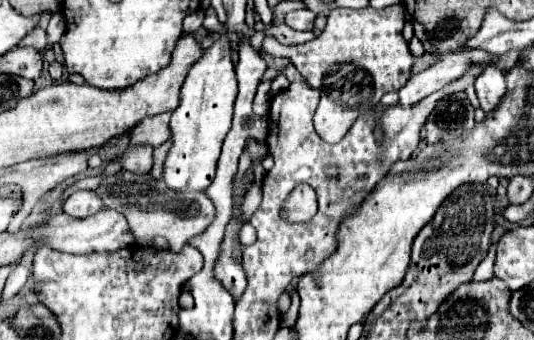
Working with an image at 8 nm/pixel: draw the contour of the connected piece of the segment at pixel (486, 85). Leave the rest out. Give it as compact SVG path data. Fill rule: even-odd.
M485 67L485 71L475 81L475 91L477 91L477 97L479 97L481 109L485 113L493 111L507 93L503 71L497 69L497 67Z

